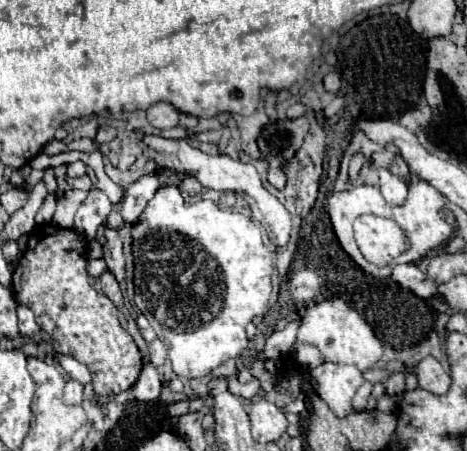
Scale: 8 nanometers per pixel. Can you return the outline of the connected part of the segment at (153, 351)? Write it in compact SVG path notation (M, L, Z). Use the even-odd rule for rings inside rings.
M153 340L149 344L149 360L153 366L161 366L167 360L167 348L161 340Z

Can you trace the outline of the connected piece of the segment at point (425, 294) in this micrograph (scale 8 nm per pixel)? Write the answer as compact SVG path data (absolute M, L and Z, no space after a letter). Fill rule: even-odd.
M397 264L393 268L391 278L403 288L415 292L419 298L429 298L437 294L437 286L433 284L433 280L427 274L423 274L415 264Z

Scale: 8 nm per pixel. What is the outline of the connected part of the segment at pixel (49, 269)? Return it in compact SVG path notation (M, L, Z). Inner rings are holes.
M41 224L37 226L27 242L27 250L21 256L21 260L15 266L13 272L13 292L19 304L25 304L33 310L37 324L41 330L51 334L55 352L71 354L79 362L83 362L91 376L93 376L93 392L95 396L115 396L121 392L127 392L139 378L139 372L143 368L141 354L129 332L119 324L117 308L115 304L101 292L97 292L89 282L87 272L87 242L81 234L77 234L71 228L61 228L55 224Z

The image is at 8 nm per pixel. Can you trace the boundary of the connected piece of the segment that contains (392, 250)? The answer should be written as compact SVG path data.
M359 216L363 220L363 238L355 238L363 256L377 266L389 264L395 256L409 248L405 234L393 220L379 216Z

